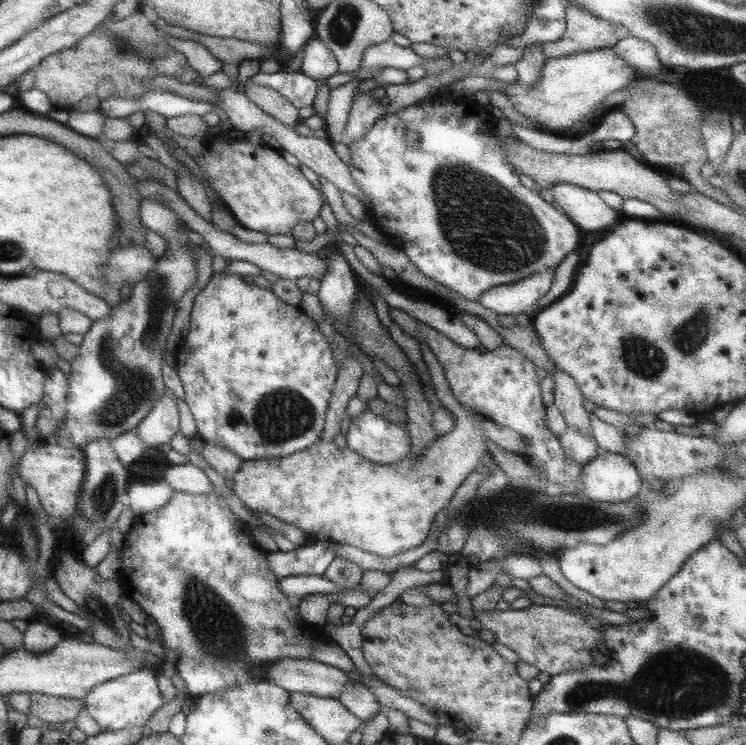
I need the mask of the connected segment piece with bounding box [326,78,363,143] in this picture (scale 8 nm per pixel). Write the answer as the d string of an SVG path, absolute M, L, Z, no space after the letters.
M354 78L336 89L330 90L330 100L328 101L328 114L326 115L327 128L332 133L331 141L339 143L343 131L348 123L348 116L352 110L352 100L354 90L358 88L363 79Z

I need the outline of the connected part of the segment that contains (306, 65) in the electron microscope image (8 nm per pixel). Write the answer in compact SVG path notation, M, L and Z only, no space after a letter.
M317 37L306 45L301 71L314 80L322 80L339 72L337 58Z

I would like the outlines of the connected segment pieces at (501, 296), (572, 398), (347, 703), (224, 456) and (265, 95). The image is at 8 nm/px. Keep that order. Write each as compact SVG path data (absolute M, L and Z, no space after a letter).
M549 268L513 283L493 286L482 292L477 301L498 315L508 314L515 317L517 314L526 313L545 296L550 290L554 273L555 268Z
M556 367L555 378L555 405L565 418L569 428L575 428L583 434L593 436L592 423L589 412L584 409L585 396L575 380Z
M358 680L351 682L339 694L338 700L352 715L365 723L374 719L382 706L369 686Z
M198 433L190 437L189 445L191 446L191 450L197 452L211 468L219 472L224 478L232 479L235 474L240 472L243 462L245 462L235 452L207 441Z
M251 78L242 82L246 88L244 94L248 96L250 102L254 102L266 114L270 114L272 118L276 118L278 122L294 127L296 123L301 123L303 120L299 117L298 109L296 109L290 101L286 100L278 90L270 89L260 85L254 85Z

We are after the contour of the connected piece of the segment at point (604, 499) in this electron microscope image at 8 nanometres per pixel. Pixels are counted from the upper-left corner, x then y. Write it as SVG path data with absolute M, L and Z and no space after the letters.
M620 453L589 460L580 471L580 495L601 503L618 502L638 497L642 479L634 463Z

